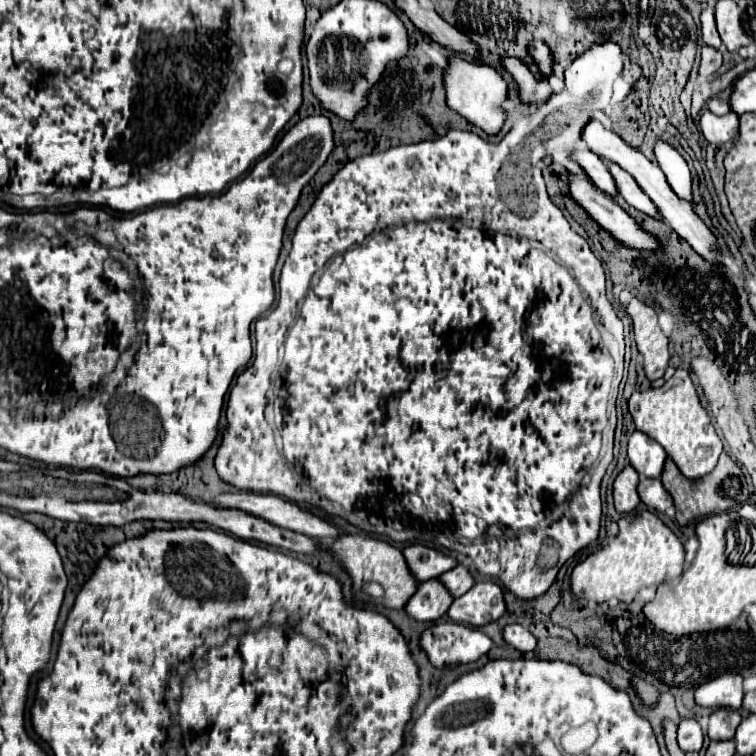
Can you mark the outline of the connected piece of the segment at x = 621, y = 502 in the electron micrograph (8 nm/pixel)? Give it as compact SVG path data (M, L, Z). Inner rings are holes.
M625 466L615 478L613 500L615 500L615 510L619 514L629 514L639 506L641 500L637 494L637 482L639 482L639 476L633 466Z

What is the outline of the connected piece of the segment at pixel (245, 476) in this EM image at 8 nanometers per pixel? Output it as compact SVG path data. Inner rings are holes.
M515 126L499 142L485 140L467 130L449 130L439 140L395 146L381 154L355 158L347 162L319 190L311 210L295 230L293 248L279 278L281 294L277 308L255 323L255 360L237 378L237 386L233 386L229 394L227 426L223 428L223 442L215 456L215 470L223 482L239 490L263 494L269 492L275 496L285 496L291 502L311 504L319 508L327 518L347 520L367 534L389 536L395 542L431 542L451 552L465 554L473 560L479 574L499 578L503 586L519 600L535 600L551 588L559 568L599 536L603 510L601 478L605 476L607 466L613 459L617 425L616 400L624 374L625 340L624 326L605 296L605 270L601 262L591 252L587 240L571 230L561 210L549 200L541 168L531 160L531 148L523 148L523 140L527 140L527 136L523 136L523 132L519 132ZM409 158L417 158L421 162L419 172L413 172L407 166ZM535 246L545 246L559 258L559 262ZM323 266L325 270L321 272L319 282L311 286L313 274ZM597 323L605 326L611 336L601 336ZM281 346L285 348L285 368L303 368L303 384L309 390L303 398L297 396L297 392L291 394L289 402L295 402L295 410L285 418L283 448L279 450L273 430L263 418L263 410L267 404L267 378L271 376L273 368L277 368L277 358L273 360L273 356L277 356ZM593 464L594 472L589 484L581 486L581 480L593 468Z

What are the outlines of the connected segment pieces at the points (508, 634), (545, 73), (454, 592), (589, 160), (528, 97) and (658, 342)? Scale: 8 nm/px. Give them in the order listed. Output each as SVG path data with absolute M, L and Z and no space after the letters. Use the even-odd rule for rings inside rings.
M519 624L505 626L503 628L503 640L507 644L511 644L513 648L517 648L519 652L531 652L535 648L535 644L537 644L535 636L529 630L525 630L523 626L519 626Z
M531 42L531 56L535 58L535 62L539 66L539 74L543 78L549 78L549 74L551 74L551 62L553 62L551 50L543 42Z
M457 564L455 568L443 572L443 576L439 576L437 580L439 580L439 582L451 592L451 596L455 596L455 598L457 598L457 596L463 596L463 594L475 584L471 572L469 572L463 564Z
M583 150L583 152L571 152L569 154L569 162L571 164L579 164L587 174L591 174L591 180L595 180L595 186L607 194L607 196L617 196L617 186L615 180L607 168L607 164L595 156L595 152L591 150Z
M499 56L497 58L503 72L507 72L519 92L519 100L523 104L541 104L553 96L553 88L547 80L531 72L531 68L515 56Z
M631 292L621 294L621 306L633 320L633 334L637 342L639 354L645 358L645 374L649 380L657 380L665 374L669 352L667 352L667 336L657 324L657 312L637 300Z

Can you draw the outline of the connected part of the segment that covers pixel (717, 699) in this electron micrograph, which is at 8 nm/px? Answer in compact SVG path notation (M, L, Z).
M721 674L695 690L695 702L699 706L739 710L743 702L743 678L739 674Z

